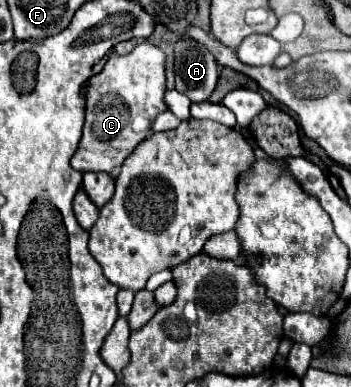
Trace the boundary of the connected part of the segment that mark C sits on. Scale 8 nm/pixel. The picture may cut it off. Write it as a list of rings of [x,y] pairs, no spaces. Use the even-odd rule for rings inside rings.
[[[143,42],[133,48],[131,54],[119,56],[113,54],[105,68],[89,80],[89,86],[85,90],[87,94],[87,112],[85,112],[85,126],[83,136],[79,142],[77,152],[71,158],[71,166],[79,172],[107,172],[117,174],[125,158],[137,148],[139,142],[143,142],[151,134],[151,124],[159,112],[167,110],[167,104],[163,102],[165,94],[165,54],[161,48]]]

